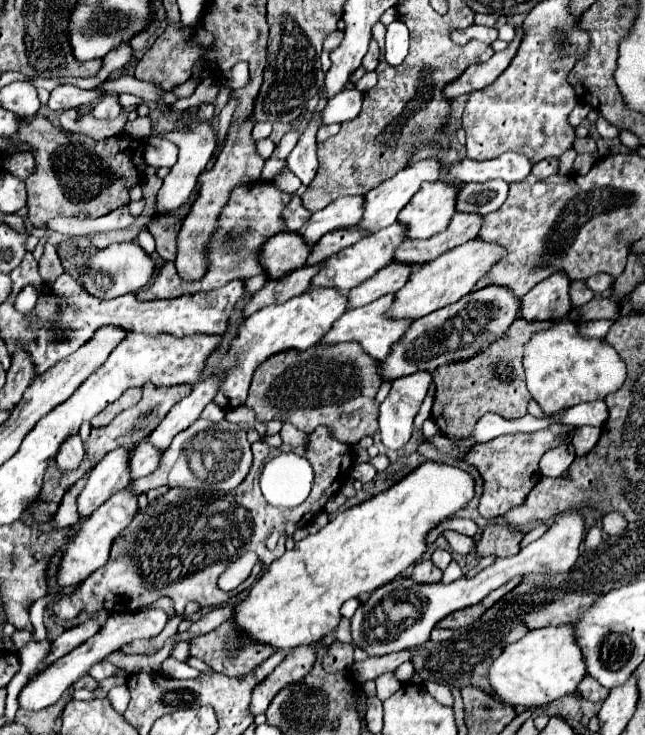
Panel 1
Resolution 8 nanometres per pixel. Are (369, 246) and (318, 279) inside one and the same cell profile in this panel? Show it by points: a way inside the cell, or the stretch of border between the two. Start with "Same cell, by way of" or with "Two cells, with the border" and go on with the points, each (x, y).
Same cell, by way of (341, 264), (321, 276)

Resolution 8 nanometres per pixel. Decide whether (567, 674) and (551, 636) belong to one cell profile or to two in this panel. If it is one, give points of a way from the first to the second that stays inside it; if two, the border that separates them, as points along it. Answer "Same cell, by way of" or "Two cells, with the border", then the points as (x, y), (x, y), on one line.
Same cell, by way of (565, 676)

